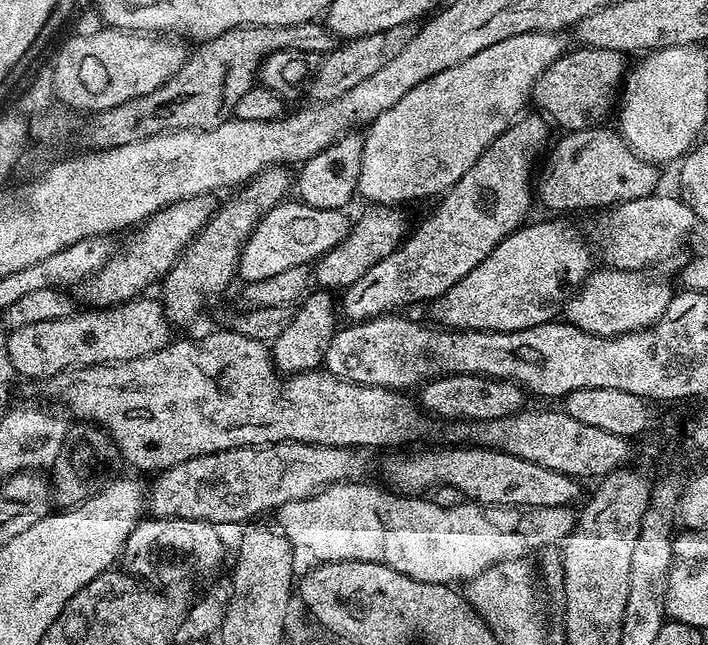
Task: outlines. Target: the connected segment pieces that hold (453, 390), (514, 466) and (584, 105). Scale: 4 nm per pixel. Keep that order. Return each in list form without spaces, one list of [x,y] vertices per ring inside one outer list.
[[[470,374],[437,376],[427,381],[420,390],[418,400],[423,411],[433,417],[435,417],[434,415],[445,416],[445,421],[448,422],[493,420],[503,416],[513,416],[515,412],[519,412],[525,407],[526,392],[524,388],[515,382],[494,380],[490,376],[471,376]]]
[[[452,446],[456,448],[428,448],[425,452],[408,452],[405,456],[388,458],[384,462],[383,483],[400,494],[420,494],[425,490],[440,487],[441,484],[454,486],[461,497],[477,504],[511,504],[532,506],[575,505],[580,496],[581,481],[575,476],[567,476],[558,470],[538,466],[526,458],[518,458],[509,452],[498,452],[483,446]]]
[[[576,46],[573,52],[572,49],[565,51],[535,82],[534,100],[536,96],[536,104],[541,108],[537,109],[553,125],[561,124],[561,129],[589,127],[595,121],[592,119],[599,114],[600,108],[606,107],[611,100],[613,103],[614,93],[621,87],[626,75],[624,60],[625,53],[601,48]]]

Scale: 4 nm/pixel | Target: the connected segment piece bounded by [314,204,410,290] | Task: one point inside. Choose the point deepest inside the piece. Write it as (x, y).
(379, 231)

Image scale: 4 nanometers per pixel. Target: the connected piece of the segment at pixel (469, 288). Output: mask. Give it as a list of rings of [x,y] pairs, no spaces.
[[[548,219],[552,220],[540,220],[537,224],[521,226],[505,240],[498,242],[494,251],[482,263],[474,266],[466,278],[450,286],[448,292],[434,301],[431,308],[436,320],[433,321],[448,330],[470,332],[513,332],[555,321],[559,312],[561,315],[570,293],[588,278],[593,265],[592,256],[588,253],[589,241],[580,237],[579,230],[568,221],[571,219]]]

